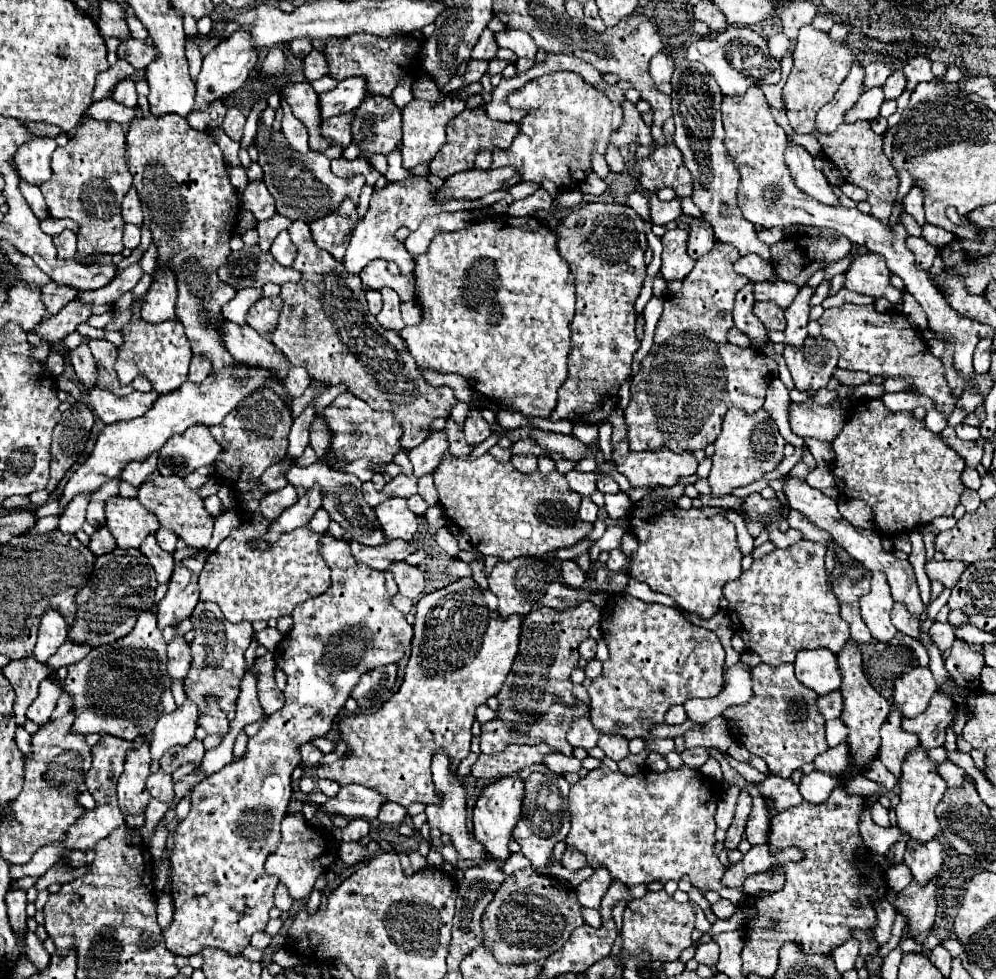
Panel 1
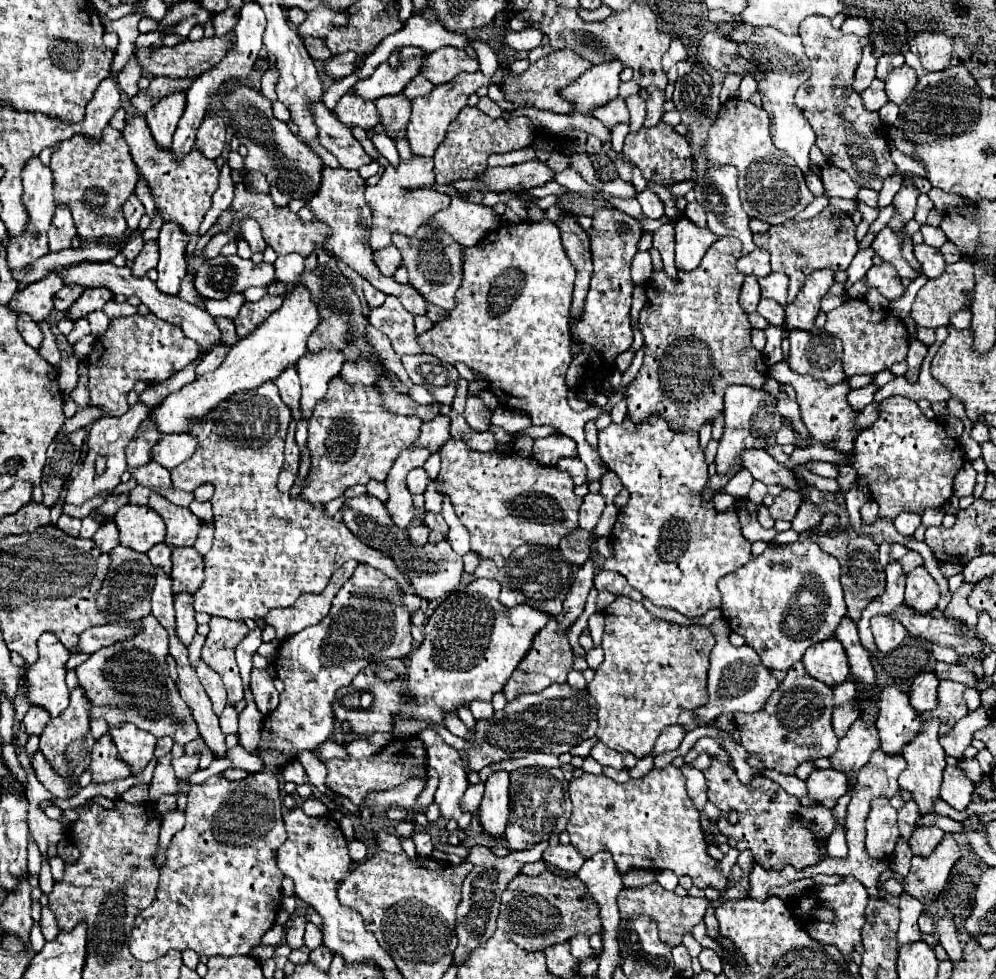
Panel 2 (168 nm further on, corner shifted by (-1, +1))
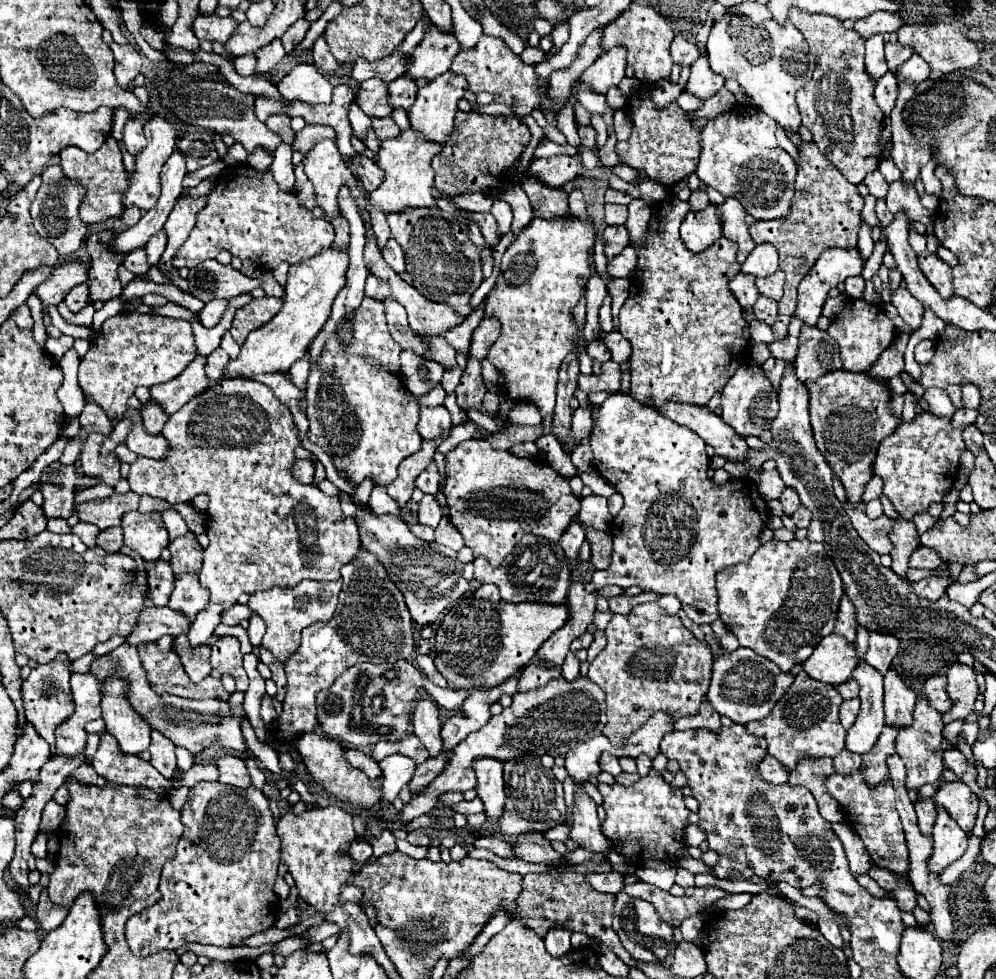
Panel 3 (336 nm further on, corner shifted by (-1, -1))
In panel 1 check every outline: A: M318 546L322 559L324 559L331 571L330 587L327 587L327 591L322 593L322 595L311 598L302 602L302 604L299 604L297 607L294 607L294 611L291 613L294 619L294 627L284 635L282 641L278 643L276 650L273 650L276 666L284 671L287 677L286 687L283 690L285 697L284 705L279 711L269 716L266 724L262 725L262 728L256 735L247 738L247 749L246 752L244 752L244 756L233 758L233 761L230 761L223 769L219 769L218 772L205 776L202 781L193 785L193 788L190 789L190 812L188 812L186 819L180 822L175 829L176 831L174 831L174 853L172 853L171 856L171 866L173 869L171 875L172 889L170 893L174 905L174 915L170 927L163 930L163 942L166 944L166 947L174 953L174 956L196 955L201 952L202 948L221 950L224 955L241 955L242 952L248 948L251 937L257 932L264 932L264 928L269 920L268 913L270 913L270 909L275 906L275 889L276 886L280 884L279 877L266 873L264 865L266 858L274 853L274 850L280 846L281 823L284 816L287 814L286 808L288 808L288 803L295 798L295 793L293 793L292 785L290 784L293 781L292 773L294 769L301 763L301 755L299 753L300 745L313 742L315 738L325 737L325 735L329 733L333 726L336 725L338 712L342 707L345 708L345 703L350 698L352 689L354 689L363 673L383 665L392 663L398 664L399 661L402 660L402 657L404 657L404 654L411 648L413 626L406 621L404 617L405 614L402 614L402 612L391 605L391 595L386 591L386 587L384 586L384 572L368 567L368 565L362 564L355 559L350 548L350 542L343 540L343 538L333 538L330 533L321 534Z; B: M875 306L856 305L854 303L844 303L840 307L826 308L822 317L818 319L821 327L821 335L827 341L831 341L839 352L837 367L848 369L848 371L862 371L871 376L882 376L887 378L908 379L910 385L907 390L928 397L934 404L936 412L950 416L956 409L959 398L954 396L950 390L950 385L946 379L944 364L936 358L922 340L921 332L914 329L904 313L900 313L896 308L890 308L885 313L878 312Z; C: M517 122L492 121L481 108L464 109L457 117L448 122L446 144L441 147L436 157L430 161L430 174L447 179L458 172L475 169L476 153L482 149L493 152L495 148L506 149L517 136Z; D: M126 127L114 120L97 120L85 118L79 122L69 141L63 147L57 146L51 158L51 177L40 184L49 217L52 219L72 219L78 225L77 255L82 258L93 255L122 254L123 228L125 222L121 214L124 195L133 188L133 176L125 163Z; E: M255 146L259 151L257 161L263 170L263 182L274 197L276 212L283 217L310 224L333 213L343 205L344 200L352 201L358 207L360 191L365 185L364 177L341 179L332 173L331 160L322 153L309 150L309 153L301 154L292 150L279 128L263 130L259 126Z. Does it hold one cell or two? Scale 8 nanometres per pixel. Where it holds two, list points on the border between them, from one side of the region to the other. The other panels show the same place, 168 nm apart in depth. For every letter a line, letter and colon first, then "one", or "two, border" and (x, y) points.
A: one
B: one
C: one
D: one
E: one

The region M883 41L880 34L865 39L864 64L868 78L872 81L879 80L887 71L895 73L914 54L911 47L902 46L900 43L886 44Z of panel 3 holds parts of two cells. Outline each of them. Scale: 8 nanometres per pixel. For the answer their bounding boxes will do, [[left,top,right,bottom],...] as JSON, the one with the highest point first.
[[864,34,888,81],[884,43,914,73]]

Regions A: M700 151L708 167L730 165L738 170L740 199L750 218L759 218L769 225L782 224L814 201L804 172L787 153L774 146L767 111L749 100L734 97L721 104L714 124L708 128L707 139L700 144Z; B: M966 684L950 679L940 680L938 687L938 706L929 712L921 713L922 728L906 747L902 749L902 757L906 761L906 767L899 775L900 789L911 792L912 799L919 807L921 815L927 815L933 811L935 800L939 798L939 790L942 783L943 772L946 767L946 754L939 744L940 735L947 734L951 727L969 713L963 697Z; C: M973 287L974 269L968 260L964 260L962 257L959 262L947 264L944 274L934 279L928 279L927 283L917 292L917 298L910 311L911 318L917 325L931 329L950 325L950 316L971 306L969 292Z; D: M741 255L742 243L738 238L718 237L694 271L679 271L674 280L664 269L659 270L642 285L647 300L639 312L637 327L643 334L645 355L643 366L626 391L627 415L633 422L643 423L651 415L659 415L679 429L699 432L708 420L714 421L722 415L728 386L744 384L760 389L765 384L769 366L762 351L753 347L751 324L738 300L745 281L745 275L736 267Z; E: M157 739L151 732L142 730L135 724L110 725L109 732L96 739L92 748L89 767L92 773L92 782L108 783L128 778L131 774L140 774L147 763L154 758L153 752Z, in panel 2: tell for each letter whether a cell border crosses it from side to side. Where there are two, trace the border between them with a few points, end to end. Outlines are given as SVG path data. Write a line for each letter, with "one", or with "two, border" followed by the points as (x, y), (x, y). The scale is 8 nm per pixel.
A: one
B: two, border (922, 721), (936, 718), (939, 721), (939, 735)
C: one
D: one
E: two, border (108, 732), (118, 755), (129, 767), (131, 773)

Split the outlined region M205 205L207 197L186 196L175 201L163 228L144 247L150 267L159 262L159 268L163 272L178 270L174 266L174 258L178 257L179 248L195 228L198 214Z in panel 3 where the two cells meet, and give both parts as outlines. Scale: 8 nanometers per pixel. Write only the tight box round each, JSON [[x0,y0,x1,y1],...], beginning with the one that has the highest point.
[[159,196,207,272],[145,230,167,267]]

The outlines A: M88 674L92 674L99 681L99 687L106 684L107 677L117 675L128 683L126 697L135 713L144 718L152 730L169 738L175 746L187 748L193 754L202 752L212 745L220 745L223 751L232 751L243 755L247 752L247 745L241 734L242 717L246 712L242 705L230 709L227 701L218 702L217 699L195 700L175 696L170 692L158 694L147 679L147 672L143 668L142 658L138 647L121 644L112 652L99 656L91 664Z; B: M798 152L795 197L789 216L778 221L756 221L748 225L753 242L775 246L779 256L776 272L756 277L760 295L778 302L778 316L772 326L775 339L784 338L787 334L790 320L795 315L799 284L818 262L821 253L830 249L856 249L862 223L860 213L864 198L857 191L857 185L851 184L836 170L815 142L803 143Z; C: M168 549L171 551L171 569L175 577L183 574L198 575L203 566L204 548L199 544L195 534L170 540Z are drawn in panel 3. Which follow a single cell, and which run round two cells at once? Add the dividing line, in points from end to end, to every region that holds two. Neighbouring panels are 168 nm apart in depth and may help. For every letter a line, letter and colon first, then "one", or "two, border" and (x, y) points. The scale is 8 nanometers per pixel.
A: one
B: two, border (778, 269), (785, 276), (782, 298), (778, 302)
C: one

